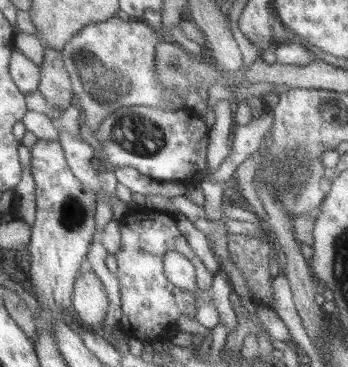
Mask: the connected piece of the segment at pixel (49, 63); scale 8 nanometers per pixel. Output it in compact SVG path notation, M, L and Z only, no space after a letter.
M46 48L44 58L38 64L40 80L37 90L40 91L49 103L64 110L68 108L73 99L72 81L63 61L61 51Z

